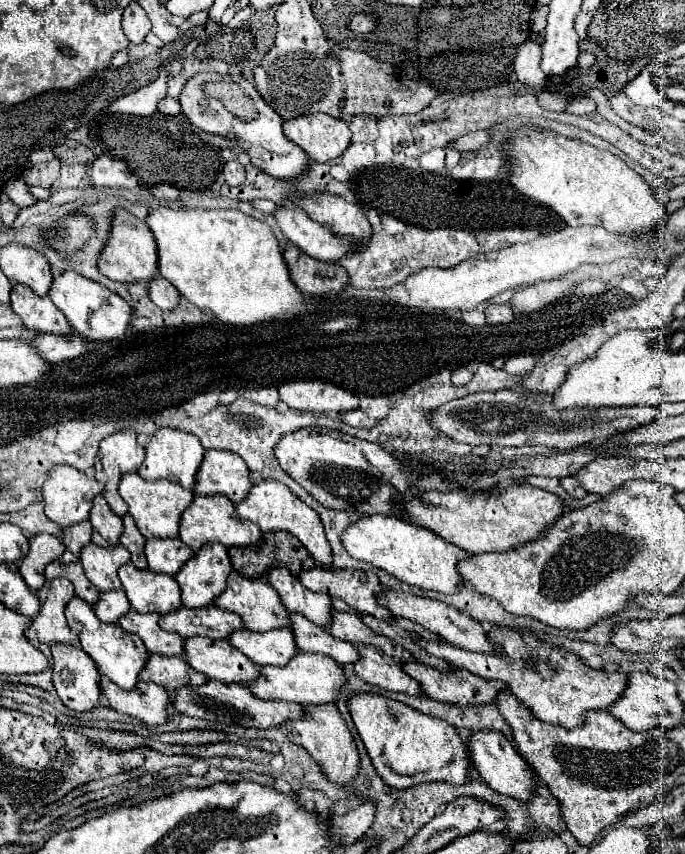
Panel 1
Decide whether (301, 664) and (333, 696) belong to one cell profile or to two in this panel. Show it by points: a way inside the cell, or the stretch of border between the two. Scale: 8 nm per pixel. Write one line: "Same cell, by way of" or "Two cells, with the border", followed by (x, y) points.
Same cell, by way of (301, 667)

